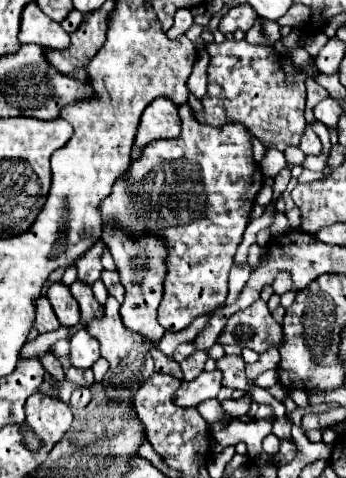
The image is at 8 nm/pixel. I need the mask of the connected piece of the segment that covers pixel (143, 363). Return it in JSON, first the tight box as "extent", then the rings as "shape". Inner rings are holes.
{"extent":[86,296,154,404],"shape":[[[110,296],[108,302],[104,304],[104,318],[94,320],[86,330],[100,342],[100,354],[110,364],[110,368],[102,380],[102,388],[104,388],[106,396],[126,398],[126,404],[132,404],[134,390],[138,390],[140,382],[146,382],[146,378],[150,378],[150,374],[154,374],[154,360],[150,356],[152,344],[148,340],[144,340],[140,334],[126,330],[126,326],[120,320],[118,308],[120,308],[120,302]]]}

